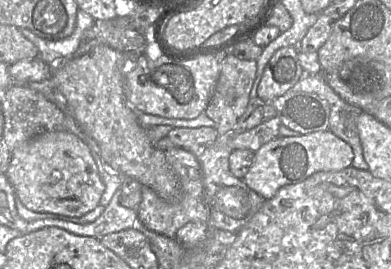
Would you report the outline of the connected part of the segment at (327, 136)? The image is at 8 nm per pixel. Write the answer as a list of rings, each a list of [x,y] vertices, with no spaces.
[[[329,130],[277,137],[254,153],[252,165],[242,180],[250,189],[268,200],[273,198],[281,187],[301,182],[316,172],[333,172],[348,168],[352,166],[353,158],[351,146]]]

